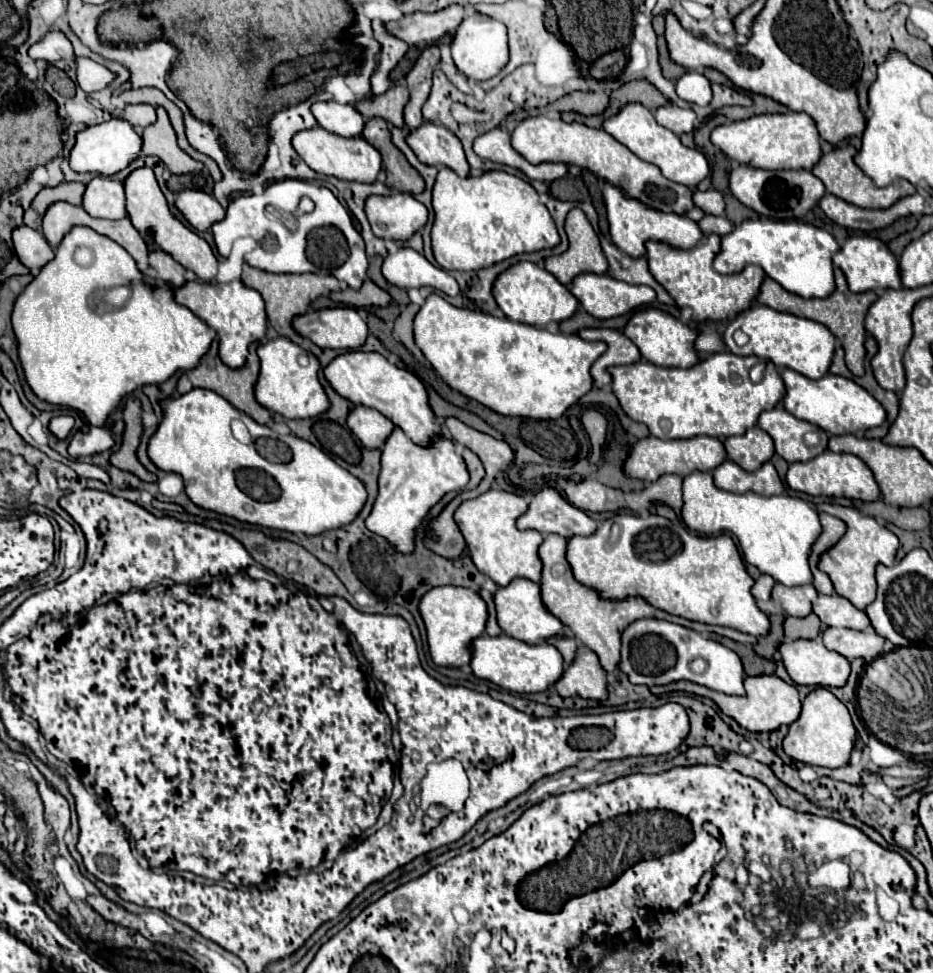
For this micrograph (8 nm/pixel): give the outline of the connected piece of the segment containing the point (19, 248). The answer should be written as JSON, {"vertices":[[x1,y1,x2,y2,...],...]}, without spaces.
{"vertices":[[29,226,13,230,13,248,19,262,27,268,41,268,53,258,53,248,47,244,43,234]]}

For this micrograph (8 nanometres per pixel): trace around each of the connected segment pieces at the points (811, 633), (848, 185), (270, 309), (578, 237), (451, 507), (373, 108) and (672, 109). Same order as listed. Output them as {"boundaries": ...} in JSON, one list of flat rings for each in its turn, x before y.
{"boundaries":[[[809,614,805,618,793,618,787,616,783,622,785,638,799,640,799,638,817,638,821,634,821,622,815,614]],[[853,146,835,148,833,152,823,154,821,160,815,164,815,168,811,170,825,184,825,188,827,188,829,194,835,194,837,198,843,198,845,202,849,202,853,206,859,206,859,208,887,208,887,206,893,206,899,198,915,194,915,186,909,180,897,180,895,184,885,186,885,188,875,186,871,182,871,178,867,174,863,174,863,170,859,166,855,170,855,162,853,162,855,152,857,150]],[[243,264,243,274,241,274,241,282,245,286,251,286,253,290,259,290,263,302,265,302,265,312,267,312,267,322,279,332,279,336,291,338,295,344,303,346,305,350,309,350,311,342,301,338,299,334,295,334,295,330,291,328,291,318,297,314,303,314,307,310,307,306,321,296,323,292,333,292,333,290,341,290,343,284,335,278,335,276,321,276,321,274,271,274,271,272,263,272,257,268,251,268,247,264]],[[573,208,567,214,565,232,569,236,569,250,559,256,545,258,545,270,565,286,571,284,571,280,581,272,605,274,607,260,601,252,597,234,581,208]],[[445,418,445,426,447,426,451,438,453,438,455,442,467,446,469,450,473,450,473,452,479,456,479,460,483,462,483,466,485,466,485,478,479,482,479,486,477,486,475,490,461,492,459,496,455,496,455,498,441,510,439,516,445,516,447,522,453,522,451,516,453,516,455,508,457,508,463,500,475,498,475,496,487,492,489,486,491,486,493,480,495,480,495,474,501,472,501,470,505,470,505,468,511,464,511,460,513,460,513,450,511,450,505,442,495,440,495,438,491,438,491,436,487,436,487,434,483,434,483,432,479,432,479,430,475,430,475,428,471,428,471,426,467,426,467,424,463,424,463,422,457,420,457,418]],[[393,86,381,96,373,96,355,104,355,110,365,118,379,116,393,126,403,126,403,108,409,100,409,92,405,86]],[[671,102,667,106,661,106,659,110,655,110,655,120,661,126,675,132,677,136,681,136,683,132,693,132,697,126,697,118,695,118,693,110,683,110]]]}

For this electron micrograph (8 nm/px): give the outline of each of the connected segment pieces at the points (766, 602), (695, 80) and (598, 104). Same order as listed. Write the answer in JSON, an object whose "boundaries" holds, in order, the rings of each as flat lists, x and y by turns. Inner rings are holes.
{"boundaries":[[[761,574,757,580,755,580,755,586,753,586,753,598,757,602,757,606,765,612,771,612,773,610,773,602,771,602,771,588,773,588,775,580,769,576,769,574]],[[685,72,677,82,675,82,677,96,697,104,697,106,707,106,711,102,711,84,709,80,699,74,699,72]],[[571,92,563,98,559,98,557,102,553,102,553,110,557,112,569,112,575,110,579,114,599,114,605,110,609,102,609,96,605,92]]]}

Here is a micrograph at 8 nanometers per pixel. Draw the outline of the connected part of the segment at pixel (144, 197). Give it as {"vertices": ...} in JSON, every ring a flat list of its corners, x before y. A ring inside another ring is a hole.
{"vertices":[[147,166,133,170,125,178,123,188,125,188,125,194,127,194,127,216,131,218,133,226,141,234,147,232,147,230,151,230,153,232,153,238,155,238,155,244,161,250,167,250,167,254,171,254,171,258,175,258,185,270,191,270,203,282,215,280,217,260,215,260,209,244,203,238,199,238,193,230,189,230,187,226,183,226,179,220,175,220,175,216,167,208,167,200,165,200,163,192,157,186,157,180,155,180,153,170,147,168]]}

